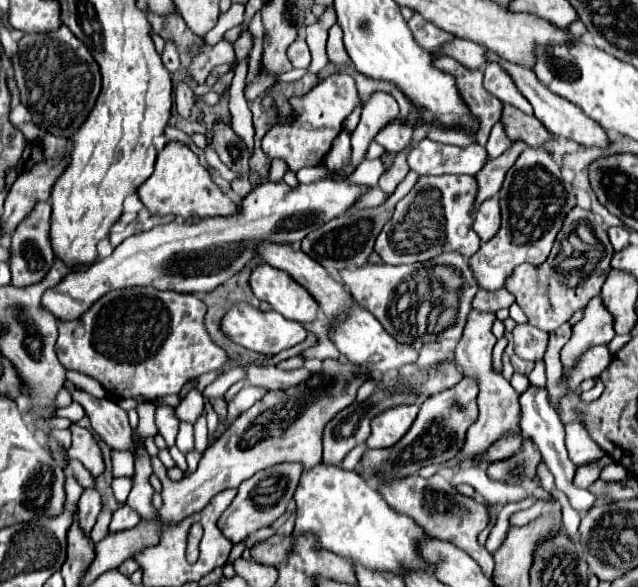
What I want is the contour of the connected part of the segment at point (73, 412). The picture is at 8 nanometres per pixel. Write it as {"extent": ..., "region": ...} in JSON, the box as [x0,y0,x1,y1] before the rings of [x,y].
{"extent":[56,403,84,423],"region":[[[72,403],[72,405],[66,407],[66,409],[56,409],[56,417],[66,417],[66,419],[70,419],[72,423],[78,423],[78,421],[84,417],[84,409],[82,409],[78,403]]]}

